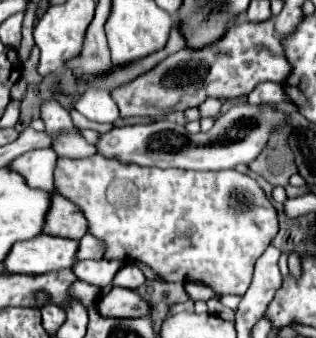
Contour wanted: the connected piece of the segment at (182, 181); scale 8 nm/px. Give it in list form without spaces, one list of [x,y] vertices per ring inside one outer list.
[[[100,154],[90,156],[90,158],[82,158],[82,160],[72,160],[72,158],[58,158],[56,170],[54,170],[54,186],[58,188],[58,192],[62,196],[66,196],[68,200],[72,200],[74,204],[78,204],[90,224],[90,234],[94,234],[96,238],[104,240],[108,250],[106,250],[106,258],[108,260],[138,260],[142,264],[146,264],[148,268],[154,270],[154,274],[158,278],[162,278],[164,282],[200,282],[210,286],[216,294],[238,294],[242,296],[246,292],[246,288],[250,286],[252,280],[252,272],[254,272],[254,262],[262,256],[262,252],[270,246],[270,242],[274,240],[274,236],[278,234],[278,212],[274,208],[274,204],[270,202],[270,198],[266,196],[266,192],[262,190],[262,186],[246,174],[240,174],[236,170],[218,170],[218,172],[196,172],[196,170],[178,170],[178,168],[148,168],[148,166],[122,166],[122,162],[114,160],[114,158],[102,158]]]

